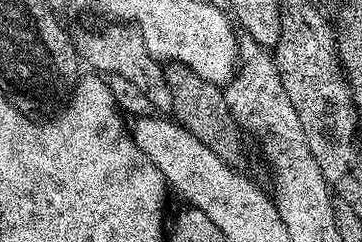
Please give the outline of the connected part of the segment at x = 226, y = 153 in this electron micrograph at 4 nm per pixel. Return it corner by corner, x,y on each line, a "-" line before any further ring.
167,63
164,70
168,89
172,89
172,115
176,122
184,129
188,129
188,133
192,133
196,141
202,141
208,149
212,149
216,157
220,157
235,169
241,168
241,155
246,151
247,136
232,117
223,88
212,81
204,81
204,77
192,73
192,69
179,63

